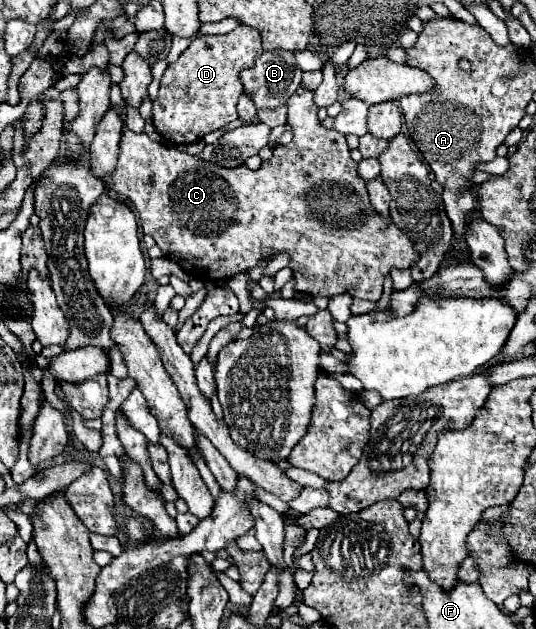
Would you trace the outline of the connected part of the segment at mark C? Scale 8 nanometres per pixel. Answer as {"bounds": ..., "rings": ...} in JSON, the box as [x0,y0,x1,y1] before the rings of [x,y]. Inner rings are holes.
{"bounds":[103,87,417,303],"rings":[[[299,87],[299,91],[289,99],[289,113],[287,115],[289,115],[287,123],[293,129],[293,141],[289,145],[277,145],[273,149],[273,157],[269,161],[263,161],[257,171],[251,171],[245,165],[235,167],[235,169],[217,167],[215,163],[209,163],[209,161],[203,161],[199,157],[187,155],[183,151],[177,151],[175,147],[165,147],[165,145],[149,139],[145,133],[133,133],[129,127],[125,127],[123,135],[121,135],[117,167],[115,167],[113,175],[109,175],[109,179],[103,179],[105,187],[115,191],[115,193],[125,193],[133,201],[135,209],[139,211],[139,217],[141,217],[143,233],[151,235],[155,239],[155,243],[161,247],[161,251],[165,253],[165,257],[175,261],[181,269],[185,269],[195,279],[227,281],[237,273],[243,273],[243,271],[249,271],[249,269],[257,267],[261,263],[261,259],[265,259],[269,255],[287,253],[289,259],[291,259],[287,267],[293,271],[291,279],[295,281],[293,291],[299,291],[299,293],[309,295],[309,297],[321,295],[321,297],[327,297],[327,299],[331,299],[335,295],[351,295],[351,297],[359,297],[359,299],[367,299],[367,301],[377,303],[381,299],[381,293],[383,293],[383,277],[393,267],[399,267],[399,269],[407,267],[409,269],[417,261],[417,251],[409,243],[409,237],[391,219],[381,219],[381,215],[377,215],[377,209],[369,201],[365,181],[357,173],[357,163],[349,155],[349,147],[345,143],[345,137],[341,133],[337,133],[337,131],[325,129],[321,125],[321,121],[317,119],[317,105],[313,103],[313,91],[307,91],[305,87]]]}

